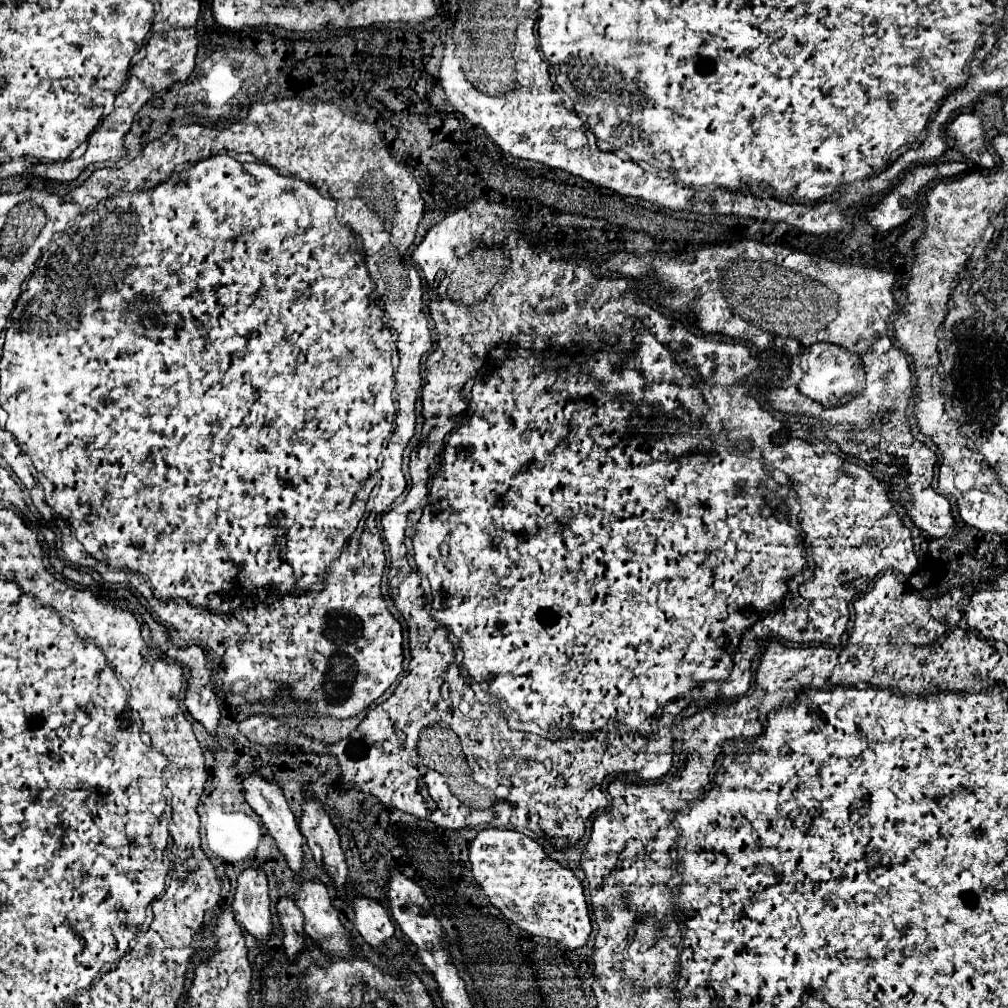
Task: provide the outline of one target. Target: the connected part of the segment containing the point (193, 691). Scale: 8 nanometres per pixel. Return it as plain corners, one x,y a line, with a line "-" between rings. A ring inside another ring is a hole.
169,645
169,655
179,659
189,669
189,689
185,705
195,721
201,721
209,735
217,737
217,725
221,719
221,701
215,691
213,665
205,651
197,645
177,649

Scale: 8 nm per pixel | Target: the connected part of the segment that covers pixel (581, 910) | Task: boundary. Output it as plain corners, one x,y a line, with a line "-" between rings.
483,829
477,833
469,847
469,859
475,881
483,887
491,905
495,905
509,921
519,925
523,931
531,935
539,935
557,943
563,943
567,949
581,949
591,935
591,919
587,911
587,903
583,897
583,885
579,879
557,861
549,859
539,843
529,839
519,831
509,829

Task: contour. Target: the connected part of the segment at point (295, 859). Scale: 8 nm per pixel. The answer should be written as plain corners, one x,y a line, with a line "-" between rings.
253,773
251,777
247,777
243,781
243,789
245,789
245,801
251,805
251,809
263,819
263,825
267,827
267,831
271,833
271,837
275,839
277,843
277,849
285,855
285,861
289,865
289,869
295,873
295,875
301,875
301,869
303,869
303,843
305,843
305,837
301,835
299,831
299,825
293,817
293,813
289,811
287,807
287,801
283,797
283,791
267,781
261,779
261,775

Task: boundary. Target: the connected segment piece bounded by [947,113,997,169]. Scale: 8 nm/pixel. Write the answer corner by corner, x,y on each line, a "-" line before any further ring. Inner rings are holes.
961,113
949,127
947,127
947,135
951,139
955,139
959,151
963,153
963,157
977,161
981,167
985,169
993,169
997,165
995,155
991,151
987,151
985,145
985,129
983,129
983,121
977,115
969,115
969,113

